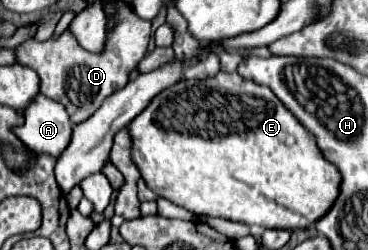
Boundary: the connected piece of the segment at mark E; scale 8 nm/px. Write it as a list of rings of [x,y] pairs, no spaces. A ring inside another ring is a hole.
[[[219,71],[217,77],[205,79],[205,81],[193,81],[193,79],[183,79],[171,87],[167,87],[165,91],[161,91],[159,95],[153,97],[153,101],[129,123],[127,127],[131,141],[133,141],[133,149],[131,149],[131,157],[133,163],[137,165],[141,177],[145,179],[147,187],[163,197],[173,201],[179,207],[185,207],[187,211],[195,213],[195,215],[211,215],[211,217],[223,217],[229,221],[239,221],[245,225],[259,225],[259,227],[271,227],[271,229],[291,229],[291,227],[309,227],[317,221],[317,217],[323,217],[329,211],[329,205],[337,199],[337,189],[339,189],[339,181],[341,175],[337,173],[335,165],[327,163],[315,141],[313,135],[309,135],[309,131],[281,105],[281,101],[273,95],[273,91],[265,85],[257,85],[253,81],[243,79],[239,73],[223,73]],[[189,101],[191,101],[191,133],[189,133]]]

